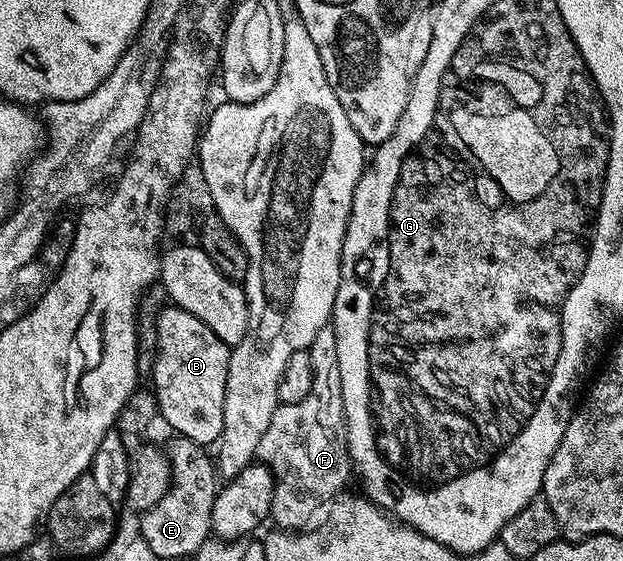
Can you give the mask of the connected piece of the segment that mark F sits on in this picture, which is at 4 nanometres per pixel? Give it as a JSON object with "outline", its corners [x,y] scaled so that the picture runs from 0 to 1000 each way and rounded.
{"outline":[[[530,581],[509,588],[509,602],[502,602],[493,629],[496,645],[502,645],[502,695],[496,695],[496,702],[483,709],[483,717],[449,720],[438,731],[438,745],[432,745],[432,759],[419,781],[413,815],[414,825],[424,827],[441,848],[433,925],[441,927],[443,943],[472,950],[491,943],[501,932],[498,927],[512,911],[517,914],[531,893],[552,875],[551,861],[567,848],[567,829],[557,793],[554,724],[547,709],[547,652],[541,645],[538,590]]]}

